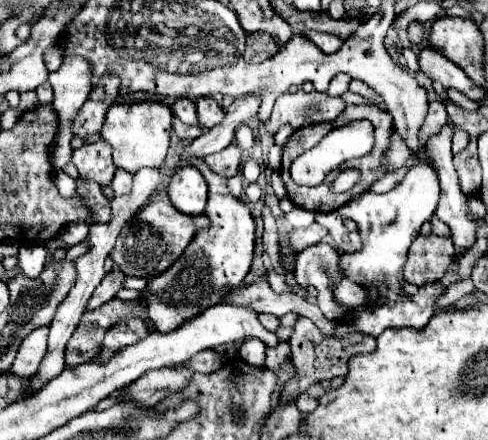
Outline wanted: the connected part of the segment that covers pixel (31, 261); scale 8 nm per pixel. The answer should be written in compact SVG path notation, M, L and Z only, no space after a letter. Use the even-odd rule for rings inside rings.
M24 244L18 254L18 266L26 276L36 278L40 276L48 254L50 250L44 244Z

